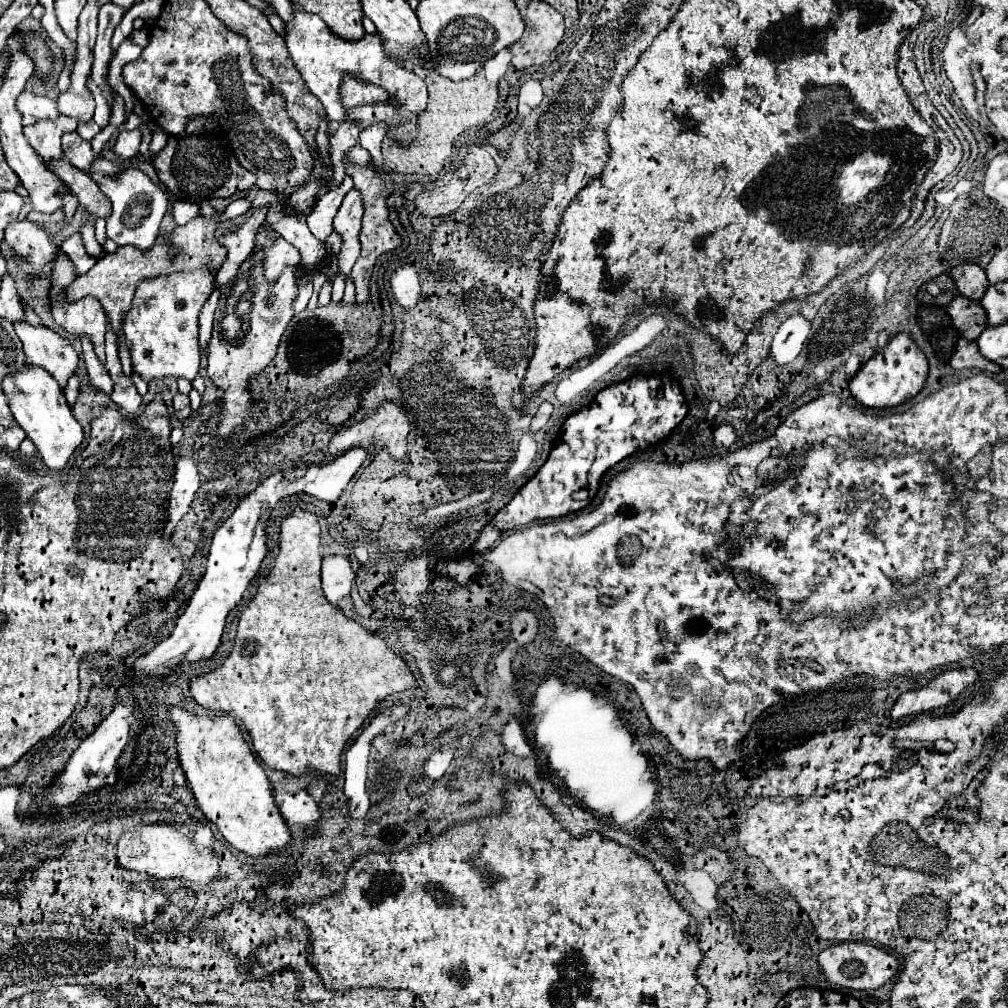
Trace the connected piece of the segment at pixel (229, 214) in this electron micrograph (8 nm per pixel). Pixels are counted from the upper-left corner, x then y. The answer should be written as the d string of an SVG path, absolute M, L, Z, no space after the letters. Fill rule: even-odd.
M239 198L239 200L231 202L231 204L225 208L223 218L225 218L225 220L233 220L233 218L237 218L237 216L245 214L249 208L251 208L251 204L249 204L245 198Z

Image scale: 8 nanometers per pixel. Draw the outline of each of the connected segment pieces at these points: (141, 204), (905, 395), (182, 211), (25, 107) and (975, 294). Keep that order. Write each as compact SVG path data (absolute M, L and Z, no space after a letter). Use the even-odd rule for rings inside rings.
M127 168L115 178L103 176L99 178L99 186L113 204L113 212L107 218L107 238L111 238L117 246L133 246L141 252L149 252L159 236L159 224L169 206L167 194L157 188L145 172L137 168Z
M897 334L849 380L851 396L865 408L895 408L915 398L927 380L927 360L909 334Z
M181 200L175 202L175 206L173 206L173 218L175 218L175 222L177 222L179 226L187 224L189 220L193 220L193 218L197 218L197 216L201 216L201 214L199 214L199 204L181 202Z
M27 90L17 98L17 110L23 114L23 126L35 124L37 120L55 120L59 116L55 100Z
M963 264L951 270L951 278L955 280L955 286L961 296L979 302L987 290L987 280L985 280L985 270L977 264Z

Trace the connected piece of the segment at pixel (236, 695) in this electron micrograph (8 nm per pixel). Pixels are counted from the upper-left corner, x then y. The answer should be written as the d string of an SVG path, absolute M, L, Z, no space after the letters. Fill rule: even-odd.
M293 510L289 512L289 516L283 520L281 524L281 542L279 542L279 554L275 558L275 566L271 570L271 574L267 578L261 580L259 584L259 592L255 594L253 602L243 610L243 616L239 620L239 630L235 636L235 646L231 656L225 660L223 666L219 666L217 670L197 676L191 680L191 696L195 698L197 704L201 704L203 708L209 710L221 710L225 714L231 714L235 720L239 720L245 730L251 736L251 744L257 752L257 756L271 768L271 770L281 770L293 776L303 776L311 770L321 772L321 774L329 774L329 776L339 776L341 772L341 754L345 744L351 740L351 736L363 726L363 722L367 720L367 716L389 696L399 694L399 692L413 692L417 690L417 680L413 678L411 670L407 668L407 664L385 644L385 640L381 640L379 636L367 632L363 626L359 626L357 622L345 618L345 614L335 608L333 604L329 604L323 596L321 590L321 542L319 542L319 522L317 516L305 510Z

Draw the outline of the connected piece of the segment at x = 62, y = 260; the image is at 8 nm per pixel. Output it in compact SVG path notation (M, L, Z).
M59 252L59 260L53 264L53 292L61 290L65 284L73 282L77 278L73 264L63 256L63 252Z

